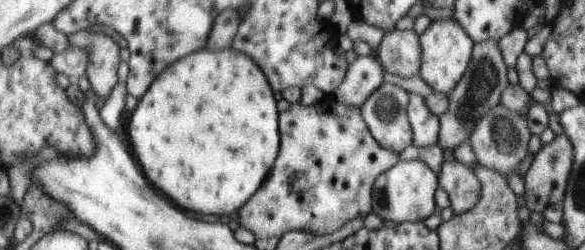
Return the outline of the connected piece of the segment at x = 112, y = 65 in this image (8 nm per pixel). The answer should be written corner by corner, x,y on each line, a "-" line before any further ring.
80,30
69,35
72,46
78,44
88,55
87,77
95,94
104,97
110,95
118,83
117,71
120,63
118,43
101,31

